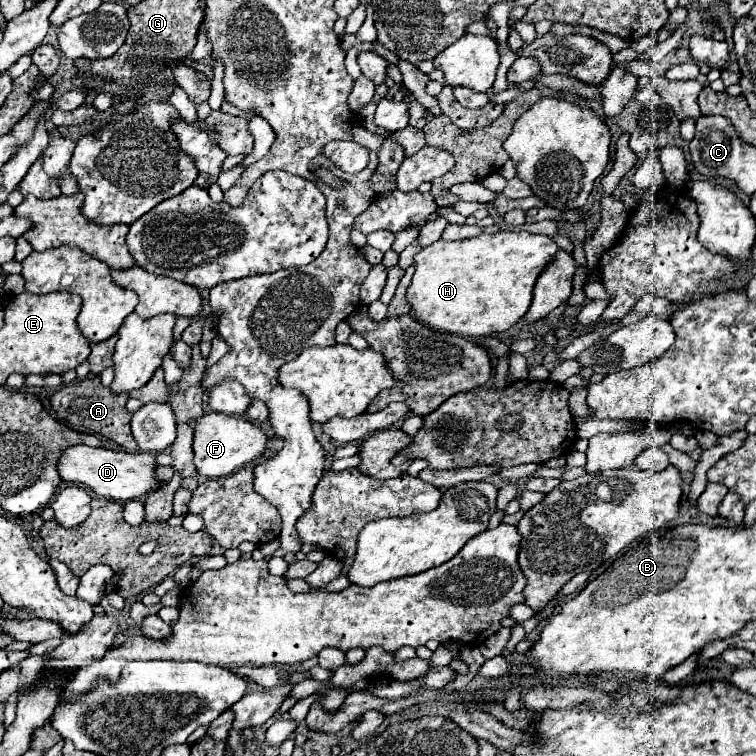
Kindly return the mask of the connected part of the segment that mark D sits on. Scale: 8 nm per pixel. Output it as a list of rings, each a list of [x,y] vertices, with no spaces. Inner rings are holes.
[[[74,445],[62,451],[58,459],[58,475],[66,483],[82,483],[92,489],[98,497],[126,503],[130,499],[140,499],[152,489],[160,487],[160,481],[154,479],[154,455],[152,453],[126,453],[126,451],[110,451],[102,447]]]

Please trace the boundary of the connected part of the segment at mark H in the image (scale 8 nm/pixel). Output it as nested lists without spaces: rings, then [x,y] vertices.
[[[498,231],[492,235],[480,233],[478,237],[454,243],[440,239],[416,255],[416,273],[406,293],[412,303],[412,315],[432,329],[456,333],[462,337],[482,337],[508,331],[528,311],[534,283],[558,251],[560,249],[552,237],[528,231]]]

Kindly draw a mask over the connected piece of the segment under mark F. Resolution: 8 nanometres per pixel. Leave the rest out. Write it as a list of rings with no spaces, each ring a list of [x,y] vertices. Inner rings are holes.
[[[206,413],[200,419],[190,421],[190,425],[194,429],[194,467],[198,475],[204,475],[208,479],[226,477],[238,471],[246,463],[258,459],[268,447],[268,437],[264,435],[264,431],[242,417],[226,413]]]

